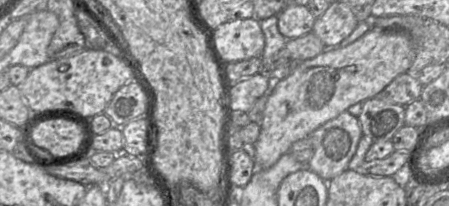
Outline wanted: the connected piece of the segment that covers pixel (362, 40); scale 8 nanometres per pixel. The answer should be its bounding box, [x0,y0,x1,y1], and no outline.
[253,28,416,169]

